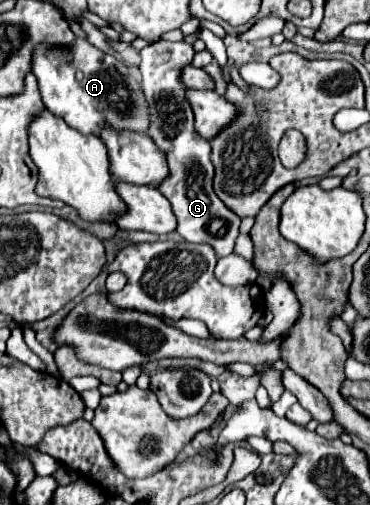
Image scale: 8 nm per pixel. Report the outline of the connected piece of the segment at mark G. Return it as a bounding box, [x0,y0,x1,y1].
[141,41,241,257]

